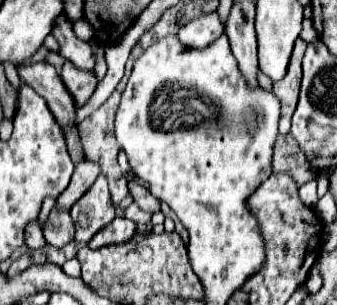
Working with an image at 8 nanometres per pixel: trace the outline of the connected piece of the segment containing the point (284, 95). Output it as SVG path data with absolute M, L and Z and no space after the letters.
M302 39L296 41L296 47L292 51L292 59L288 65L288 73L282 81L274 83L274 93L282 103L282 115L280 115L280 133L290 133L290 119L298 103L298 91L300 91L300 77L302 77L302 57L306 51L306 43Z

